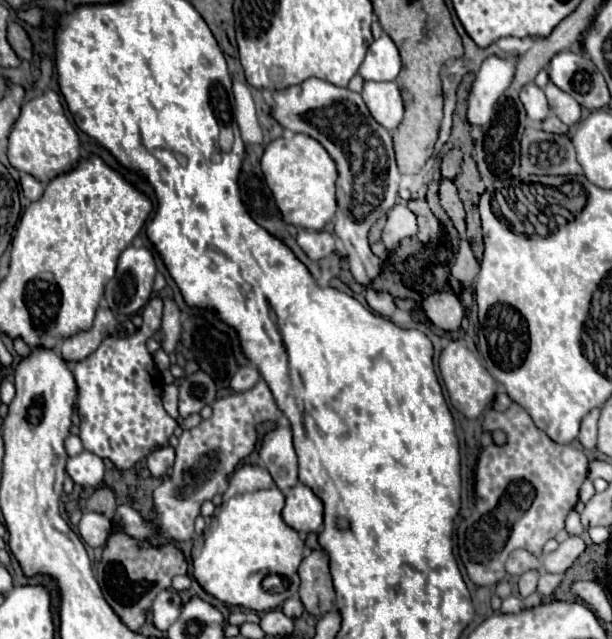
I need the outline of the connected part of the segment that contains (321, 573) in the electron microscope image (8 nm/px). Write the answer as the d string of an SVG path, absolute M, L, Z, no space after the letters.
M314 550L306 556L300 564L300 598L304 608L314 614L322 616L334 608L334 584L330 574L330 558L324 550Z

